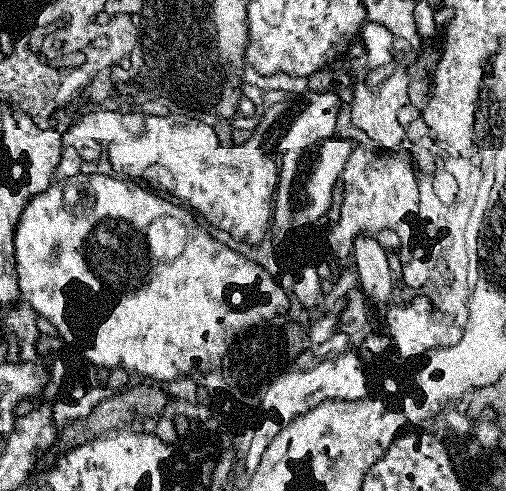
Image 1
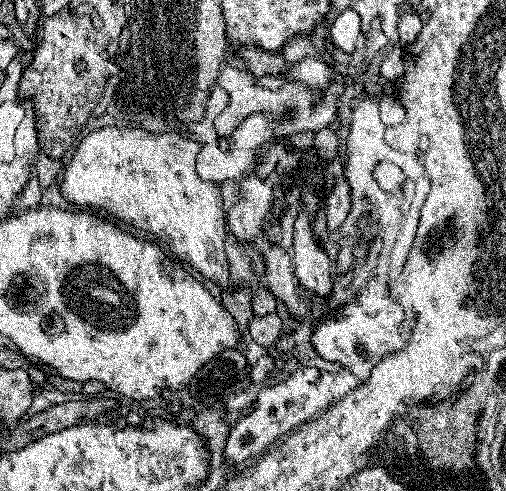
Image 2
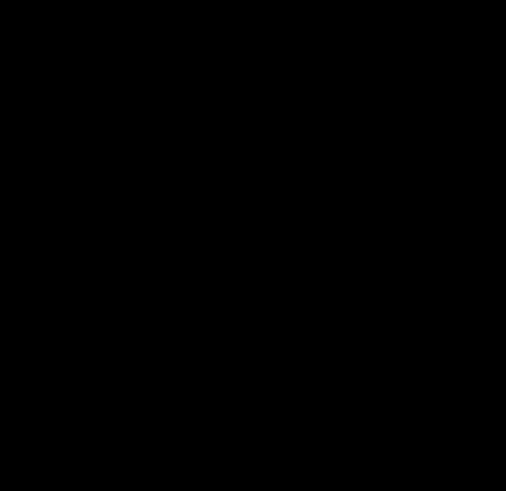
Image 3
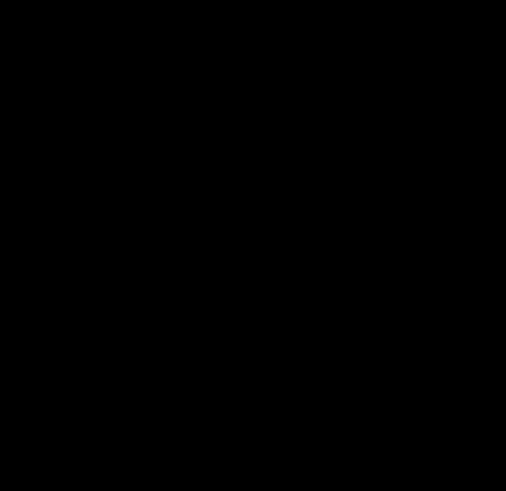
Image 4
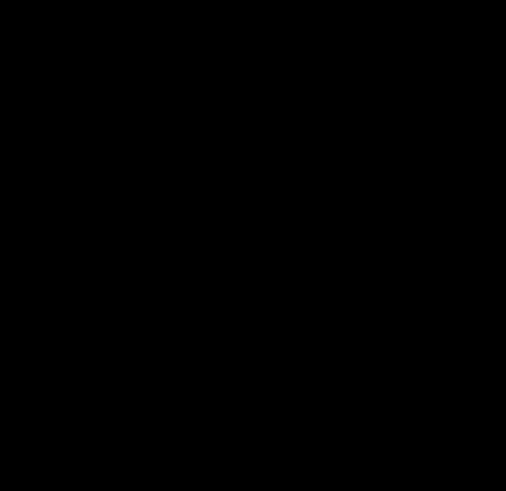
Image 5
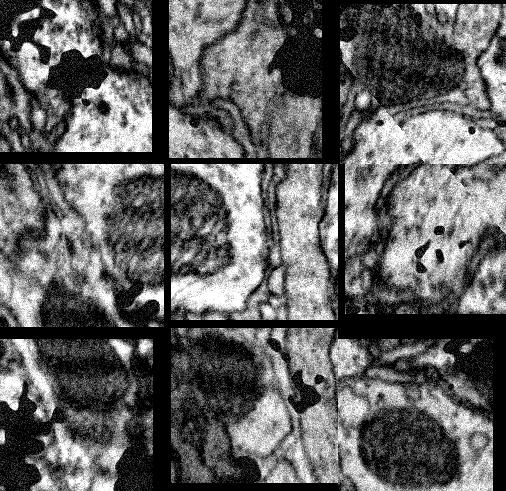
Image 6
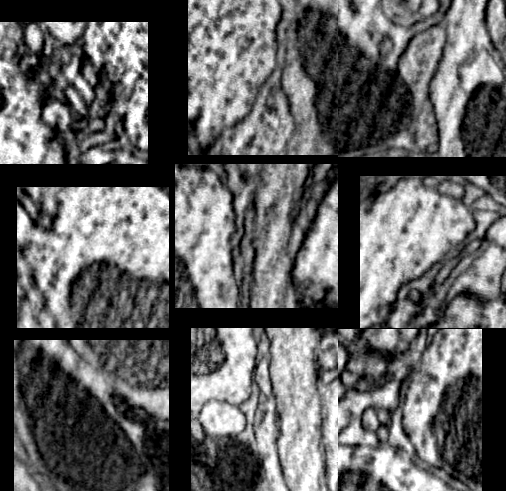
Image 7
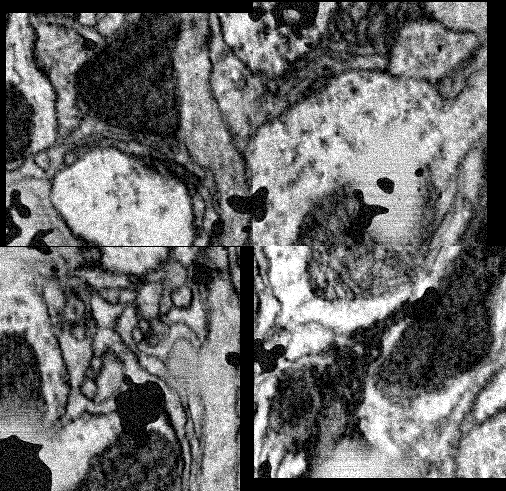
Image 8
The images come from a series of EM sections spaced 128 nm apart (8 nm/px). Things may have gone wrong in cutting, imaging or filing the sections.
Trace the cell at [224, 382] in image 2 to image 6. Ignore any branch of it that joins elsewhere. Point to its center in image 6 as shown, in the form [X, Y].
[356, 281]

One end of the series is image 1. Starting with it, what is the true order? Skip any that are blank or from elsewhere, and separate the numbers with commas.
1, 2, 6, 7, 8

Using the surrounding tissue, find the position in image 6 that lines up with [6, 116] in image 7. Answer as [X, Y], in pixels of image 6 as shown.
[51, 1]

